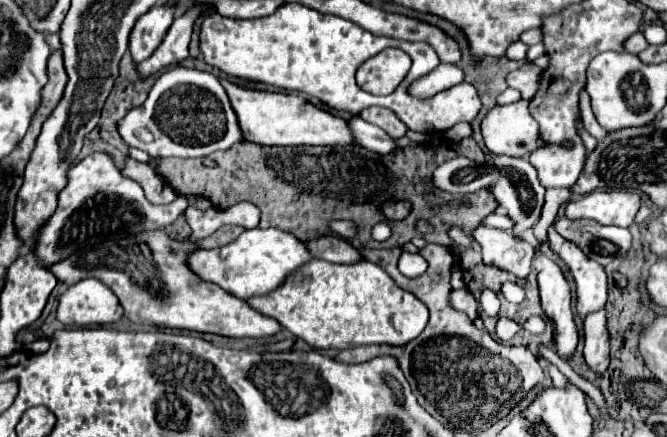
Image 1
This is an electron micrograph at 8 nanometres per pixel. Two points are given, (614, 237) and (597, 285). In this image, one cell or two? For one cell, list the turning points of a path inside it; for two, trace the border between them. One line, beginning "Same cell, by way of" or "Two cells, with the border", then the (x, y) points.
Two cells, with the border (553, 225), (564, 238), (577, 244), (579, 249), (582, 249), (583, 253), (587, 254), (587, 257), (593, 258), (598, 264), (606, 268)

